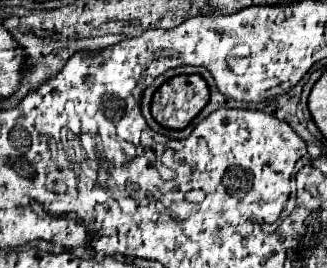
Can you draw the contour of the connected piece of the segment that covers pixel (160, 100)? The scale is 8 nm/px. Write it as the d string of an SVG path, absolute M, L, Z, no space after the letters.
M176 75L154 93L152 115L168 129L184 129L206 107L208 85L200 75Z

